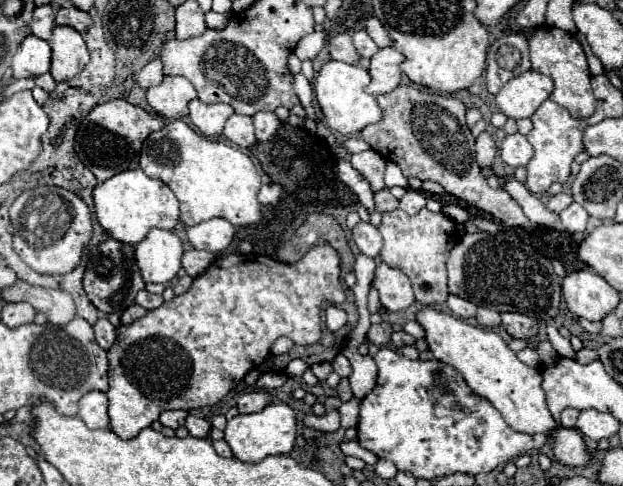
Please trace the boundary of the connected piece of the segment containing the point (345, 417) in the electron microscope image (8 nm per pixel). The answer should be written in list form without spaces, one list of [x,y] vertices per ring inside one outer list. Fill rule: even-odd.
[[[352,398],[348,402],[344,402],[340,408],[340,418],[342,418],[342,426],[344,428],[354,428],[358,424],[358,412],[360,412],[360,400]]]

